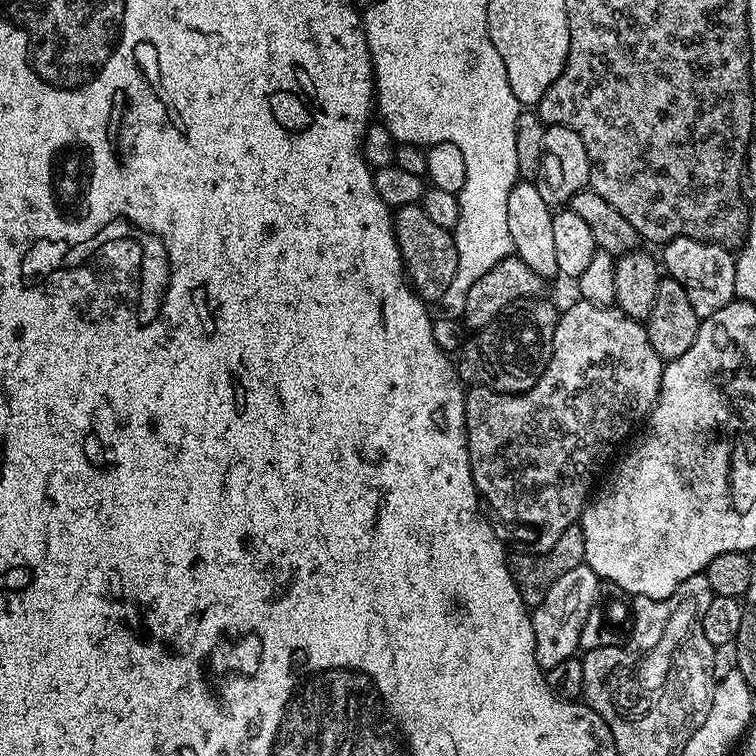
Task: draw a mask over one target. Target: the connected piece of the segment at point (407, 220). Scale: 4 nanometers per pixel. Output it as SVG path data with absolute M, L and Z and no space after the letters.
M420 204L395 209L394 227L406 275L412 287L416 289L416 295L425 302L443 301L446 290L450 290L450 282L454 282L458 270L455 235L449 229L437 226L431 218L426 218Z

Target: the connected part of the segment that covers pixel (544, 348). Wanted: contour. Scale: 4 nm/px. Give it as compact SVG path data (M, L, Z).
M548 298L517 300L506 306L486 327L465 339L458 353L461 381L468 386L489 388L501 394L530 390L546 370L552 356L557 319L558 308Z

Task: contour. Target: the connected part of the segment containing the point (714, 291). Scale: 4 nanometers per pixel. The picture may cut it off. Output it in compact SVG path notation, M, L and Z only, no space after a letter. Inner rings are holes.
M679 236L663 245L662 252L664 252L664 260L662 256L663 271L671 279L676 280L678 286L682 286L682 290L686 290L686 298L690 298L690 306L694 306L694 314L698 314L702 318L710 314L718 314L718 310L722 310L722 306L726 306L730 301L737 299L736 287L734 286L736 256L729 249L710 242Z

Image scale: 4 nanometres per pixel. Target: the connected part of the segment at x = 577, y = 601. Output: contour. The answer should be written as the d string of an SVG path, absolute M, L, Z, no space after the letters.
M583 563L567 574L562 574L554 586L550 586L550 594L536 608L531 609L532 625L534 626L534 650L538 666L548 669L550 666L563 662L565 658L577 655L582 638L582 626L586 626L586 618L597 607L596 591L602 587L600 577Z

